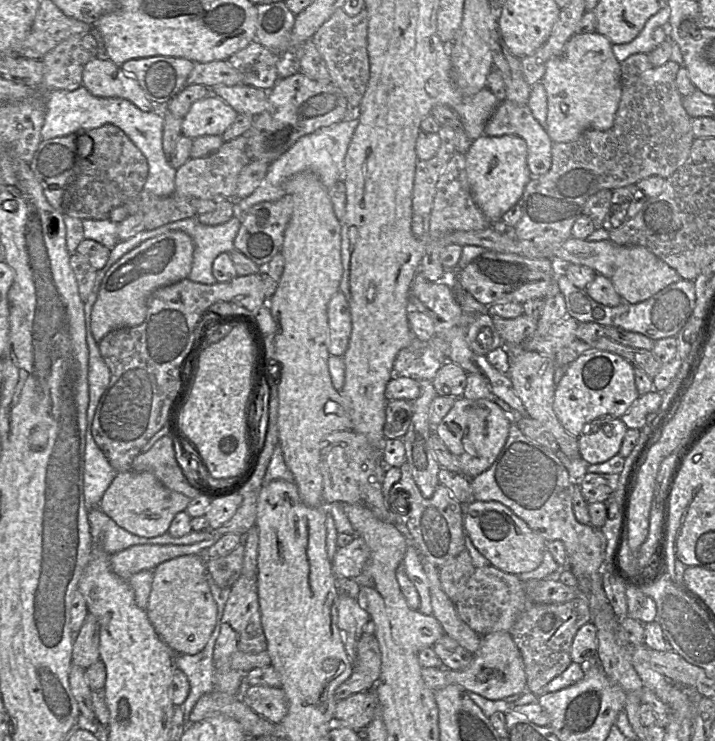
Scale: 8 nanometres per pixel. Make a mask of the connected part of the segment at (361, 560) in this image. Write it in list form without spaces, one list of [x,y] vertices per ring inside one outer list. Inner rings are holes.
[[[355,536],[353,541],[345,546],[338,547],[332,561],[335,576],[357,578],[364,571],[370,558],[370,549],[365,540]]]

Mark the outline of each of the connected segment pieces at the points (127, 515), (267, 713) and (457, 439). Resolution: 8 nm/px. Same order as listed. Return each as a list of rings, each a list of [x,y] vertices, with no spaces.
[[[118,472],[104,493],[99,508],[119,527],[131,534],[153,538],[168,532],[176,514],[185,511],[191,499],[164,486],[150,472]]]
[[[245,686],[241,700],[256,714],[278,724],[288,711],[286,695],[281,687]]]
[[[456,399],[443,420],[433,426],[434,432],[459,462],[461,473],[472,479],[488,470],[503,449],[512,418],[489,399]]]

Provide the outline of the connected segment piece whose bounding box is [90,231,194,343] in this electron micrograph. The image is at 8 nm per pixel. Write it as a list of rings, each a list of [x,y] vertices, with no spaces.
[[[170,231],[144,241],[115,262],[106,272],[92,306],[90,327],[94,340],[99,343],[107,334],[114,330],[140,325],[146,316],[147,298],[153,291],[183,279],[188,279],[192,266],[193,252],[194,245],[189,235],[181,231]]]

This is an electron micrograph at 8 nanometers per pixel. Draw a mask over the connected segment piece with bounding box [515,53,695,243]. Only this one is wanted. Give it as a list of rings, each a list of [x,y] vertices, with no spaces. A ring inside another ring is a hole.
[[[637,53],[620,62],[622,94],[615,114],[613,126],[606,131],[588,129],[578,139],[552,145],[552,164],[543,175],[532,177],[526,185],[519,204],[522,218],[516,225],[518,240],[532,242],[564,242],[572,237],[572,227],[588,198],[600,190],[636,184],[650,176],[670,177],[678,168],[690,160],[690,148],[695,139],[692,118],[682,105],[675,79],[680,65],[672,60],[654,67],[646,53]]]

